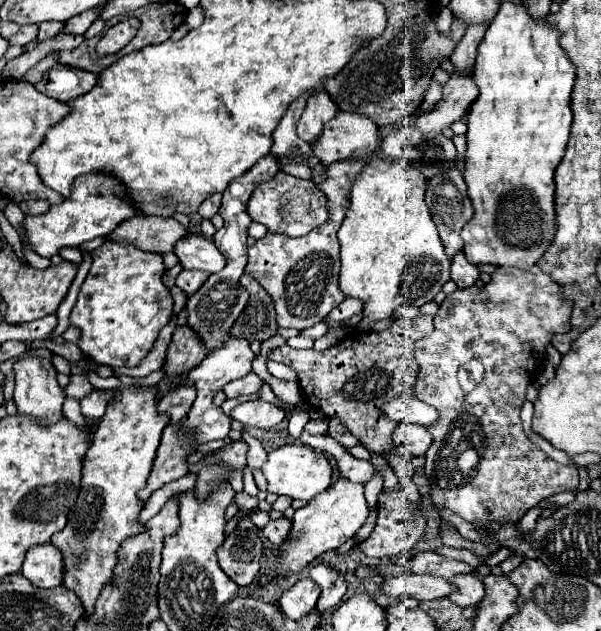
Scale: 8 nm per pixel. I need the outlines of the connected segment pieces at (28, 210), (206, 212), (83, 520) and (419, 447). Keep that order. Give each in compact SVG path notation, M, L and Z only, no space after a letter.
M46 200L22 201L18 205L26 215L40 215L46 213L50 207Z
M215 193L215 195L207 197L207 199L201 203L201 207L199 207L197 213L199 213L203 219L211 219L211 217L219 211L219 205L221 205L221 193Z
M145 385L123 387L121 399L107 403L107 411L93 433L93 445L85 455L79 497L69 509L65 529L51 537L51 543L59 547L65 557L63 585L81 597L85 615L93 611L101 587L113 579L113 567L121 543L143 531L143 525L137 523L143 509L137 491L147 485L161 431L169 423L169 417L157 411L157 403L157 389Z
M399 423L393 431L393 443L403 453L417 457L425 455L431 445L431 433L423 425L411 425L411 423Z

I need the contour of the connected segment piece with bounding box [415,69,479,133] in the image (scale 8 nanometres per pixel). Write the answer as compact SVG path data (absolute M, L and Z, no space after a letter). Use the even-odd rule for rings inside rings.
M459 69L453 71L449 83L443 87L443 99L439 101L437 111L419 113L415 127L425 133L429 131L441 133L453 121L459 121L463 115L467 115L477 95L479 95L479 89L473 81L473 69L471 73L459 73Z

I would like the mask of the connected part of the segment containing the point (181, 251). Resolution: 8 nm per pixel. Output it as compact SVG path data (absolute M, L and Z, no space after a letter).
M187 233L187 237L179 239L173 253L177 255L179 265L183 269L201 269L207 273L217 273L225 267L225 257L219 253L215 243L203 235Z

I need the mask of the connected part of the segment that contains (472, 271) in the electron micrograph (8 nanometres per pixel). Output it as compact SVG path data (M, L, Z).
M459 251L453 259L451 259L451 279L457 283L459 289L471 287L477 279L479 279L479 267L475 267L473 263L469 263L463 255L463 251Z

